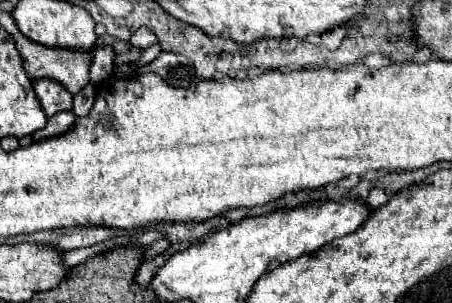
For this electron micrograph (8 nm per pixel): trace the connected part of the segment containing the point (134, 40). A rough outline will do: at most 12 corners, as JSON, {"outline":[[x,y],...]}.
{"outline":[[138,28],[130,38],[136,48],[148,48],[158,38],[150,28]]}

